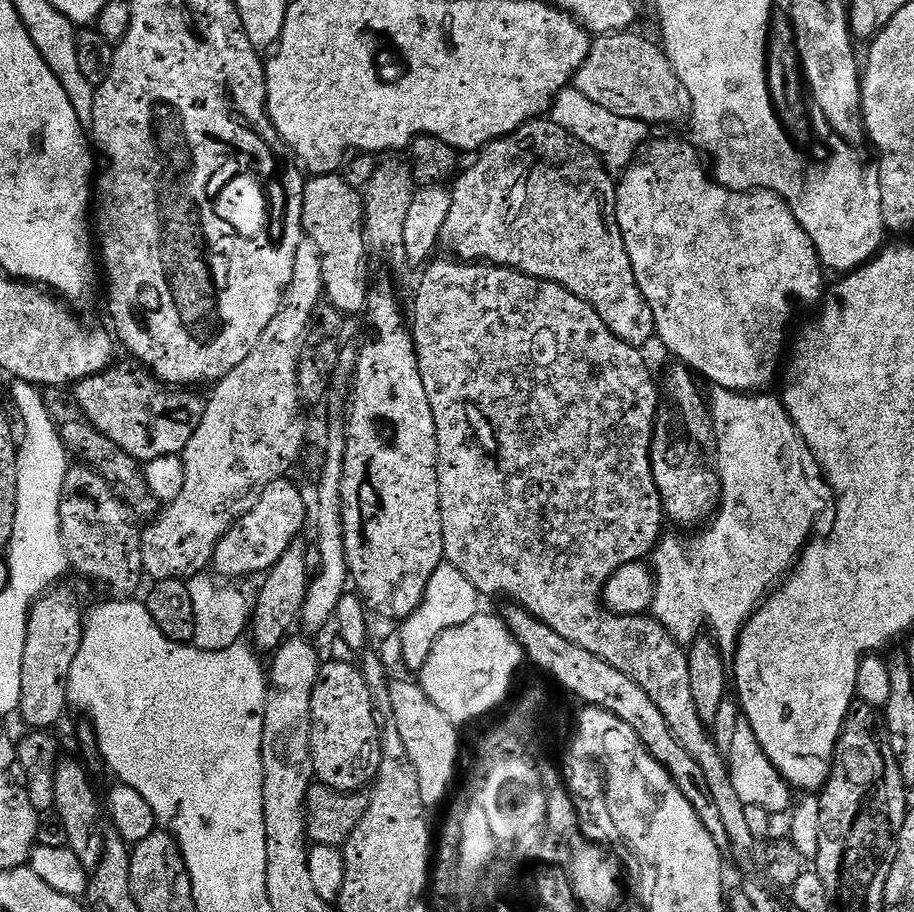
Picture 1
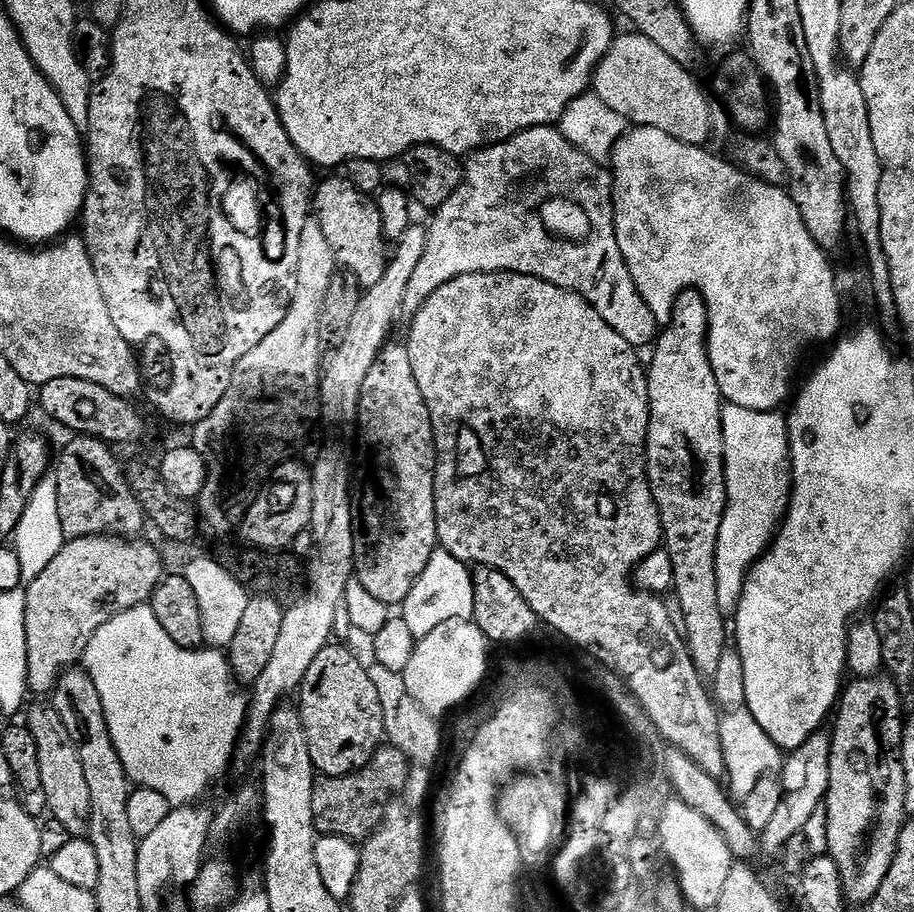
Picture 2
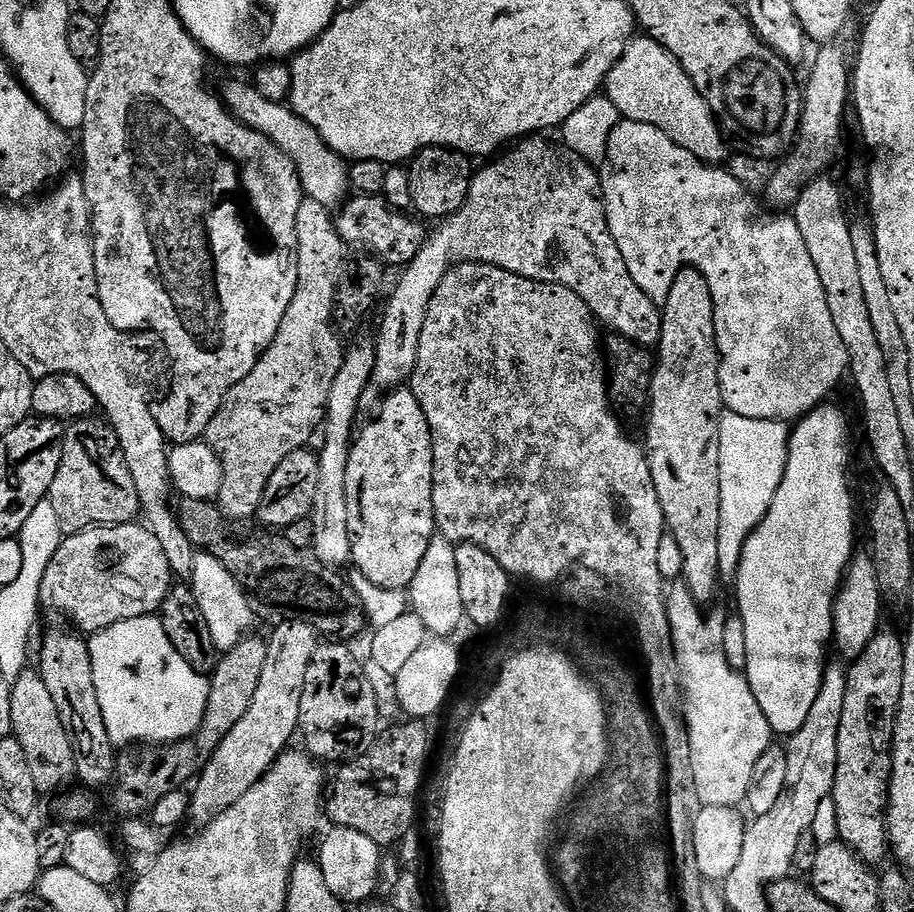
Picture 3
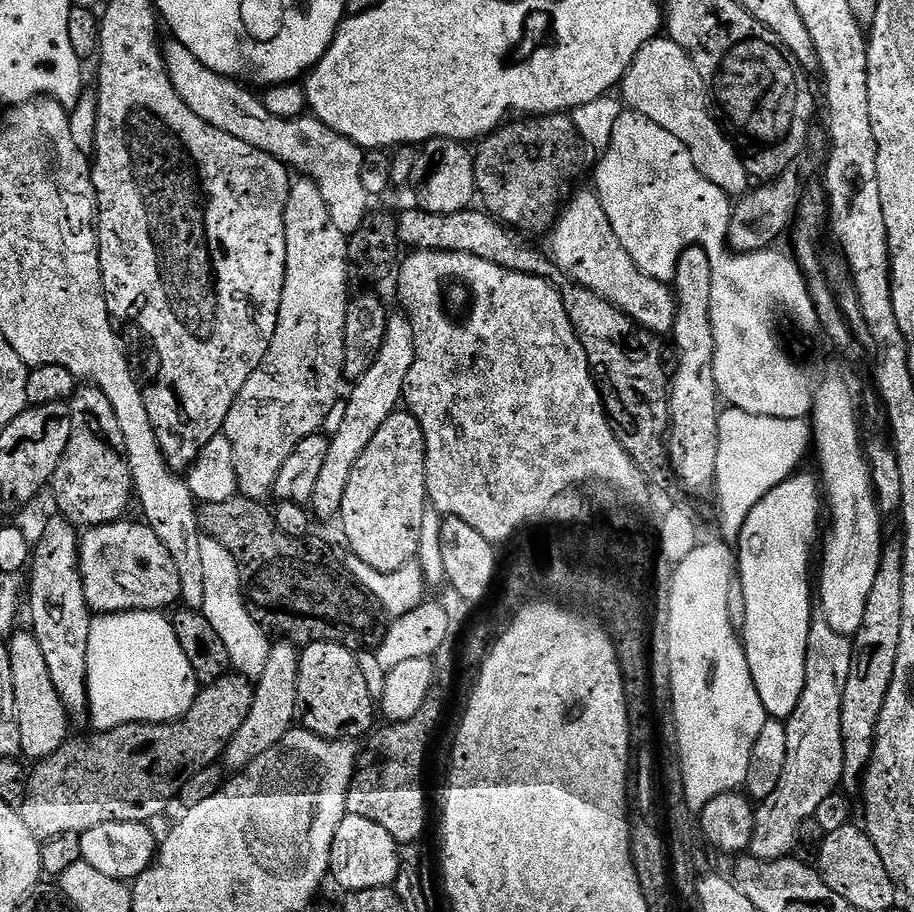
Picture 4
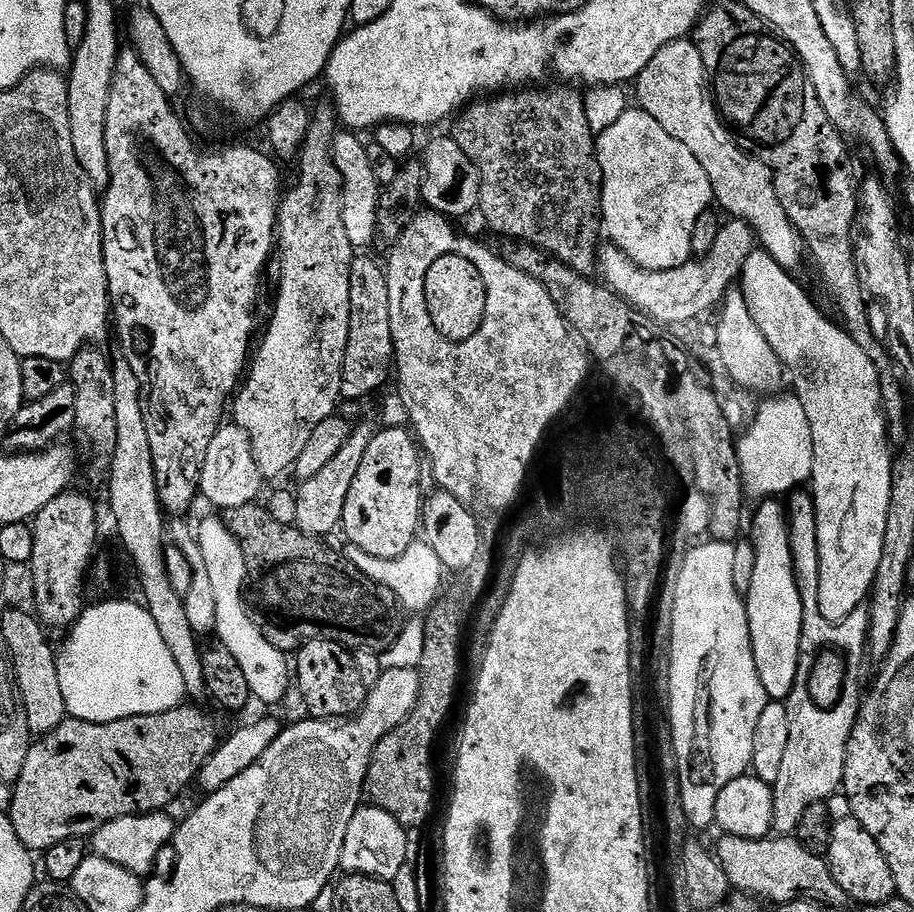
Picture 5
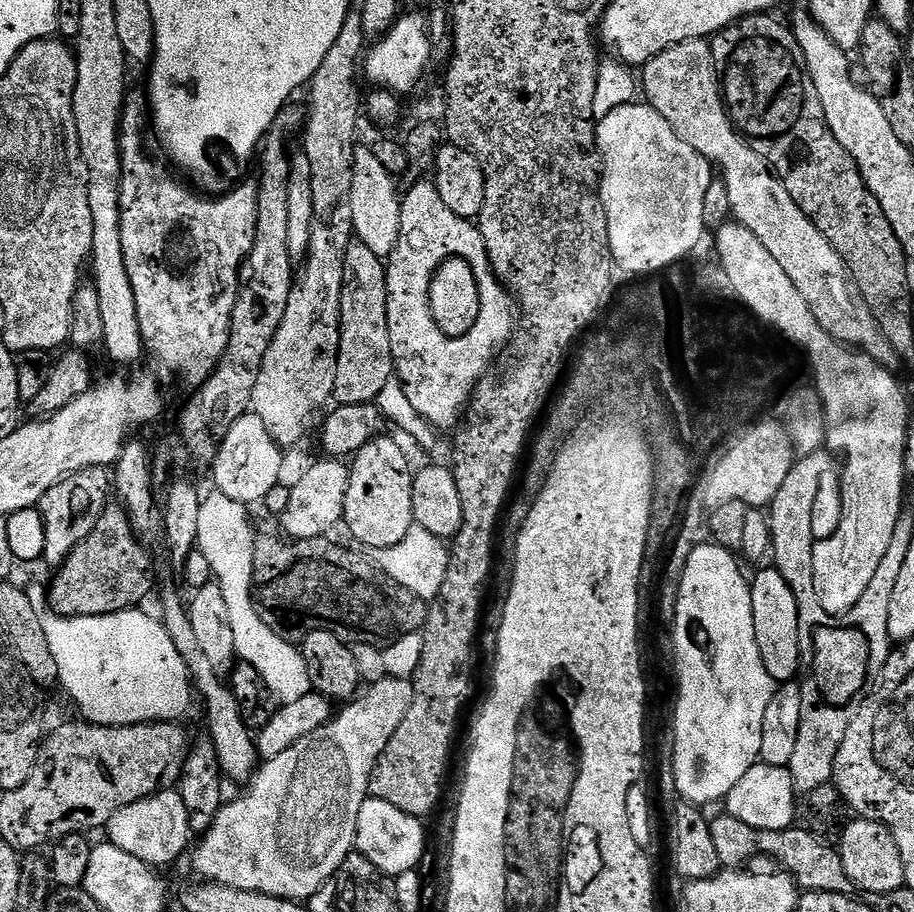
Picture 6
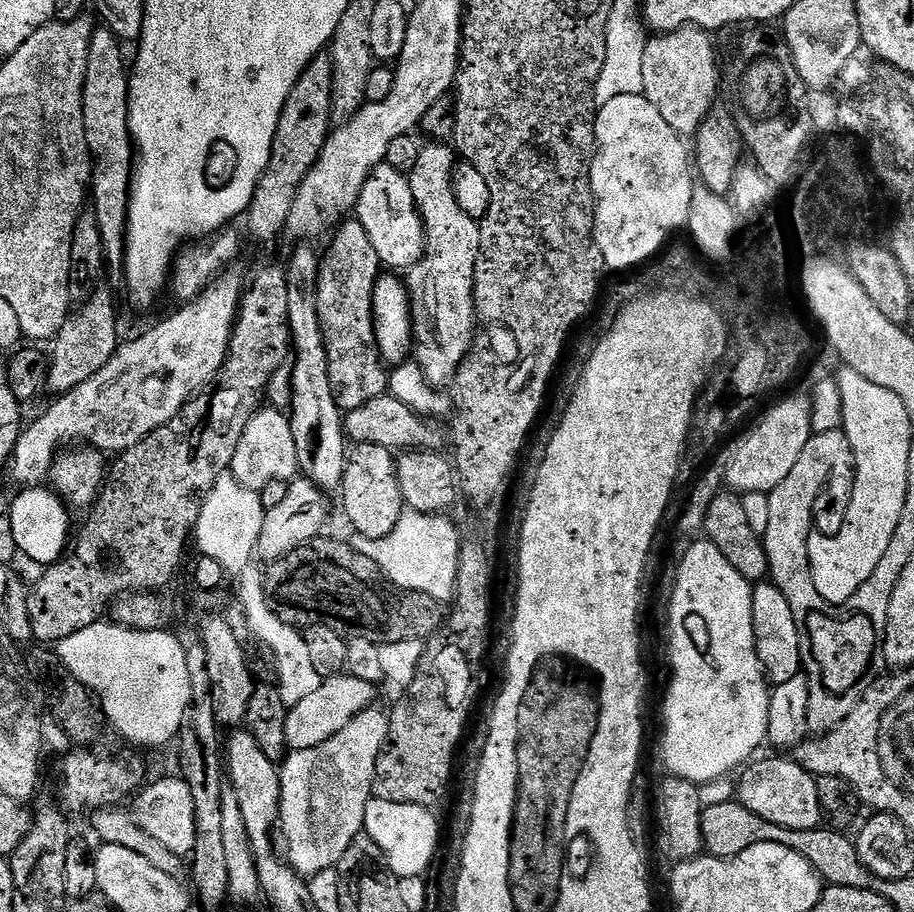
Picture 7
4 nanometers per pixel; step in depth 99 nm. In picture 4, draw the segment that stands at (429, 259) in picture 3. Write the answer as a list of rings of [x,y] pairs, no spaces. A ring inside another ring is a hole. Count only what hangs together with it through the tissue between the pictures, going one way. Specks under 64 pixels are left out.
[[[588,190],[574,196],[563,205],[556,223],[546,236],[546,251],[552,263],[563,275],[564,272],[568,275],[565,277],[569,281],[594,290],[594,294],[606,298],[616,308],[621,308],[643,328],[657,334],[671,333],[676,321],[673,289],[665,281],[650,278],[638,270],[634,258],[630,258],[622,242],[618,242],[618,234],[614,234],[614,226],[610,226],[610,218],[606,218],[606,210],[602,210],[602,202],[595,191]],[[403,314],[389,315],[386,336],[382,338],[378,358],[374,358],[374,366],[366,370],[362,379],[351,385],[352,393],[348,396],[344,417],[341,418],[336,433],[331,433],[328,441],[326,463],[318,474],[318,482],[314,485],[314,494],[310,501],[311,515],[317,521],[335,521],[339,517],[342,498],[346,494],[346,482],[350,482],[350,474],[358,458],[362,458],[362,450],[370,446],[382,422],[386,422],[386,418],[390,418],[390,414],[397,411],[398,405],[403,401],[406,374],[410,374],[415,361],[414,326],[410,326],[407,316]]]

